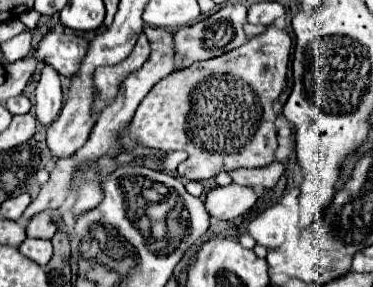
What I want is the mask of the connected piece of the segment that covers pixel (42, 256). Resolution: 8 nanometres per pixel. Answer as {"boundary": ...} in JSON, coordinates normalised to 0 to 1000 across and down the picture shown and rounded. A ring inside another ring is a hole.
{"boundary":[[[70,833],[70,840],[48,861],[48,875],[54,875],[64,895],[75,895],[75,902],[86,902],[91,916],[102,916],[102,923],[118,930],[118,923],[134,909],[134,895],[139,895],[139,847],[123,840],[123,833]]]}

